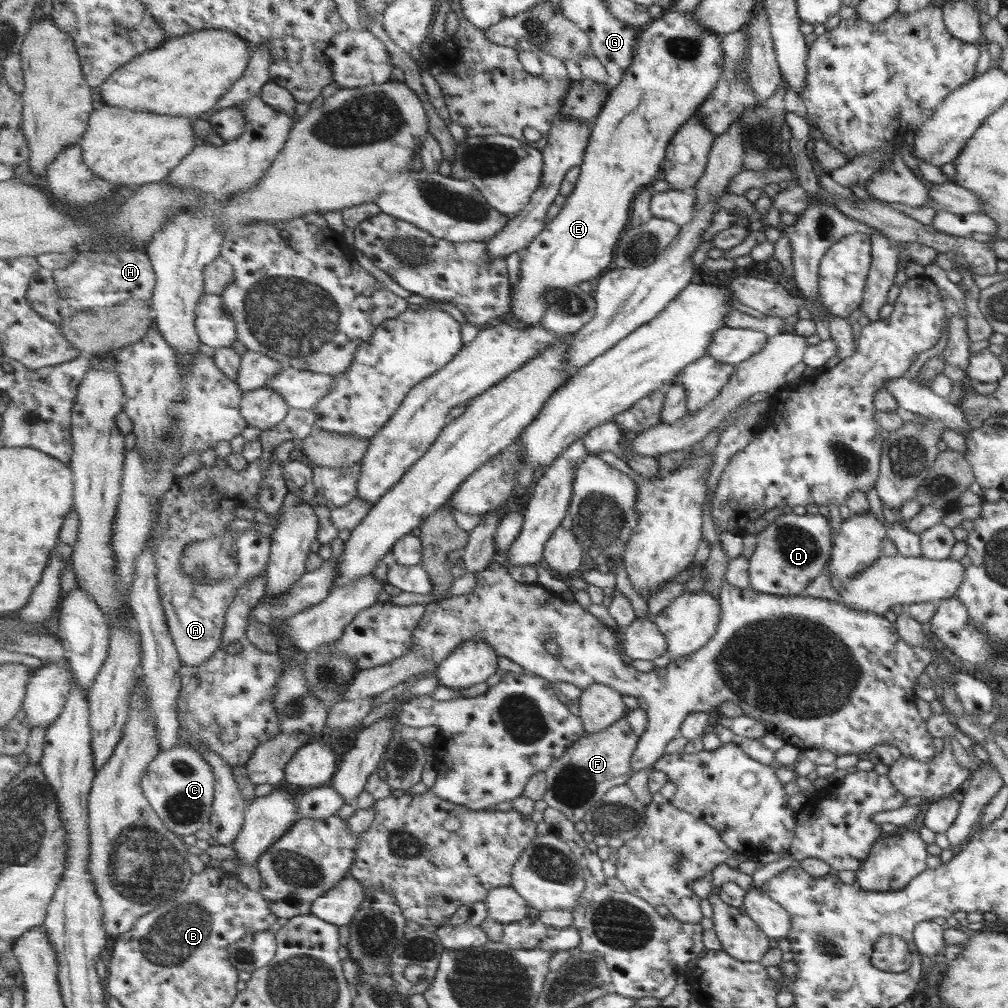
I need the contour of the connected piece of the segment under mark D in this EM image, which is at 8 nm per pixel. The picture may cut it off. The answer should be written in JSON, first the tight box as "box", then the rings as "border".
{"box":[749,513,833,597],"border":[[[820,513],[779,515],[757,537],[756,550],[749,560],[750,587],[778,597],[804,592],[828,565],[833,548],[829,520]]]}

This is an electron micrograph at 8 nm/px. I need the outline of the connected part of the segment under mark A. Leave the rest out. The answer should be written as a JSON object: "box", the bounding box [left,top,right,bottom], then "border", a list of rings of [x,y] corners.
{"box":[154,407,317,667],"border":[[[292,407],[282,424],[275,426],[274,430],[266,429],[262,438],[265,455],[251,462],[246,470],[236,470],[231,465],[225,469],[218,466],[210,469],[202,467],[188,475],[177,477],[174,486],[166,493],[157,522],[156,534],[160,540],[156,540],[158,547],[154,549],[154,556],[158,562],[158,586],[167,610],[167,621],[182,656],[182,663],[186,667],[200,667],[208,663],[223,647],[227,616],[231,606],[235,604],[240,588],[237,580],[228,578],[218,581],[206,577],[204,581],[196,581],[182,567],[186,548],[194,542],[204,542],[210,538],[230,536],[237,541],[242,536],[242,532],[229,528],[232,520],[238,519],[236,508],[259,502],[264,479],[271,462],[276,459],[276,448],[288,440],[308,438],[315,431],[317,416],[315,409]]]}

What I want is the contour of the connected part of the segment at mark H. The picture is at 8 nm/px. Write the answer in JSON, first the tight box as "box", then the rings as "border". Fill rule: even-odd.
{"box":[27,248,157,326],"border":[[[122,248],[115,252],[94,252],[92,249],[77,254],[68,268],[52,270],[43,266],[31,280],[27,297],[42,318],[62,326],[76,314],[88,313],[92,308],[124,304],[131,298],[153,302],[157,285],[157,272],[148,252]]]}

